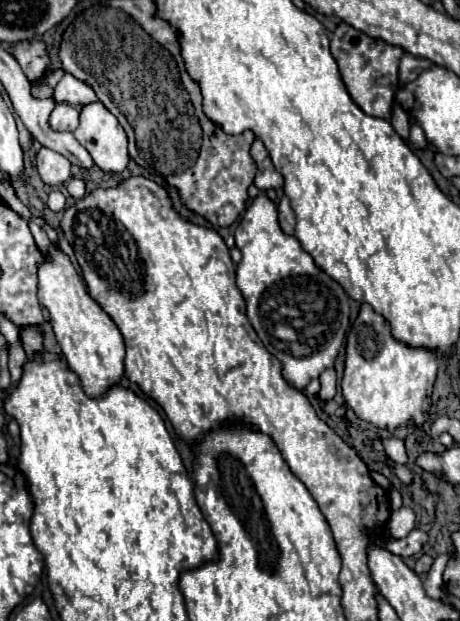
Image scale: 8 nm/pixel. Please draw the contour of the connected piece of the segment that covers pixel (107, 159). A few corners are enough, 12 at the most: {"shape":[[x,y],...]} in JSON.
{"shape":[[100,102],[80,110],[76,140],[104,172],[128,166],[124,128]]}

